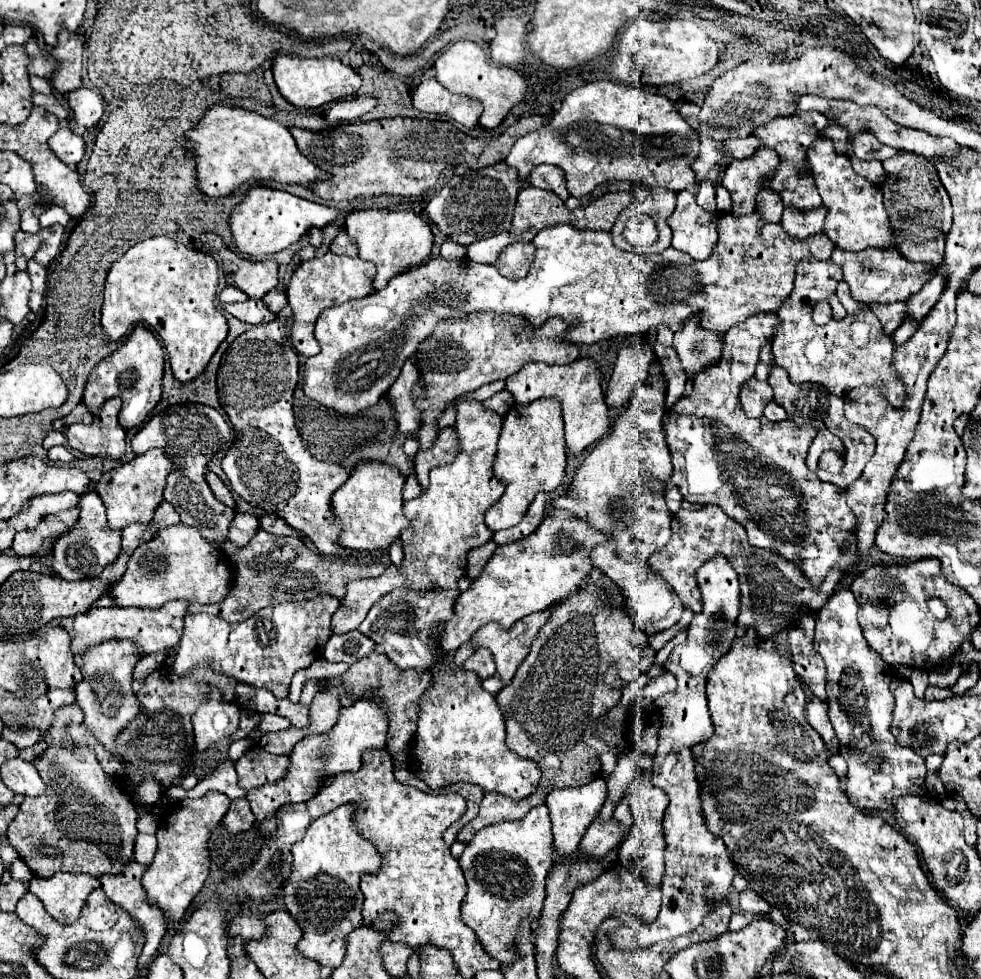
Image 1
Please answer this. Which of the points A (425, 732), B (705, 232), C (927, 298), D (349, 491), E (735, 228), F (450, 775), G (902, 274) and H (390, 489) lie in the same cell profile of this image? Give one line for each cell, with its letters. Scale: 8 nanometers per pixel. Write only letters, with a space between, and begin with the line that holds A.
A F
B
C
D H
E
G

